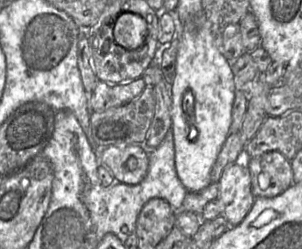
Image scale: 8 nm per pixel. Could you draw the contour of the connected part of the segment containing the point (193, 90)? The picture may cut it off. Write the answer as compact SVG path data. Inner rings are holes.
M205 16L193 30L183 27L177 37L175 78L171 84L175 167L187 192L199 192L212 183L212 168L229 135L236 88L230 63L218 50Z

